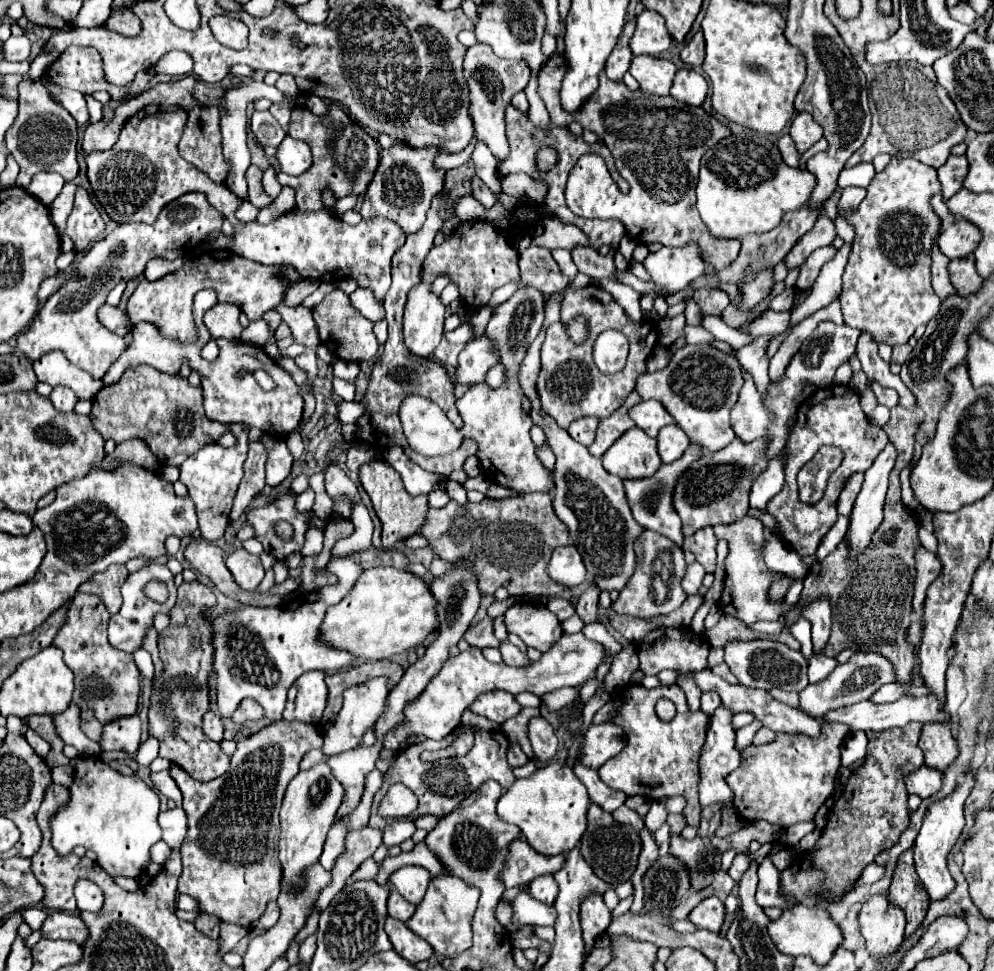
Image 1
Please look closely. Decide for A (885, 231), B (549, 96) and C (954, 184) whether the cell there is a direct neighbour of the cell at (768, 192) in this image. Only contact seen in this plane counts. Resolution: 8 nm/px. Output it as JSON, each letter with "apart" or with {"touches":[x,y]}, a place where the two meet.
{"A":"apart","B":{"touches":[696,196]},"C":"apart"}

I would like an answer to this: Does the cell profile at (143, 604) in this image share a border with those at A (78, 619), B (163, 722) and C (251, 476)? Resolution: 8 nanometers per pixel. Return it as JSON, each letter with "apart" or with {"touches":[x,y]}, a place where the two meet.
{"A":{"touches":[119,649]},"B":{"touches":[176,601]},"C":"apart"}

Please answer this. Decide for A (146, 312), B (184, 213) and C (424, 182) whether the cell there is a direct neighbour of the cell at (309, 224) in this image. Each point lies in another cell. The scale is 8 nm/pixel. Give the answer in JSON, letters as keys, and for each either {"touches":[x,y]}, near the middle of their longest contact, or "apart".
{"A":{"touches":[252,260]},"B":{"touches":[205,238]},"C":{"touches":[389,219]}}

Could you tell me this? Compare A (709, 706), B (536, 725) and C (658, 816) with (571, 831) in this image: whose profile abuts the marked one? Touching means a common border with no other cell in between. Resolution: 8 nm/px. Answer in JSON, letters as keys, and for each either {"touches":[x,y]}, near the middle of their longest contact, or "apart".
{"A":"apart","B":{"touches":[548,761]},"C":"apart"}

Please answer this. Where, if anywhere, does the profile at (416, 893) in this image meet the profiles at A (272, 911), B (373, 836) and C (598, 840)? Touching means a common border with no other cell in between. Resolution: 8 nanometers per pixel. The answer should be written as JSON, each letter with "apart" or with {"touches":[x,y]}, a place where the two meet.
{"A":"apart","B":"apart","C":"apart"}

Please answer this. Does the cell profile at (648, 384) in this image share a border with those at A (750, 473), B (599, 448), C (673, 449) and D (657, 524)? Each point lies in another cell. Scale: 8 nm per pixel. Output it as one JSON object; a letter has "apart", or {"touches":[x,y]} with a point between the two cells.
{"A":{"touches":[722,447]},"B":{"touches":[638,393]},"C":{"touches":[683,431]},"D":{"touches":[698,446]}}

